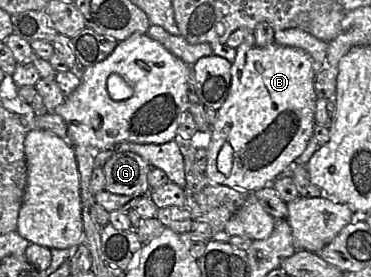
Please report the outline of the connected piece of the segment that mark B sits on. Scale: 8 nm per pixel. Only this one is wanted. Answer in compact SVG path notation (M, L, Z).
M276 43L267 47L240 44L231 65L228 96L210 132L206 177L252 193L285 175L314 135L315 78L315 63L302 49Z

